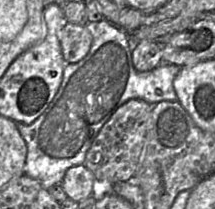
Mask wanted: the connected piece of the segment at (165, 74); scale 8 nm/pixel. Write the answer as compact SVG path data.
M105 18L86 25L93 36L88 54L77 63L66 63L58 92L33 123L16 122L27 146L24 173L47 190L62 182L68 168L84 164L96 135L125 102L133 98L150 104L177 100L173 81L181 66L161 62L150 71L138 71L132 62L135 42L129 33Z

